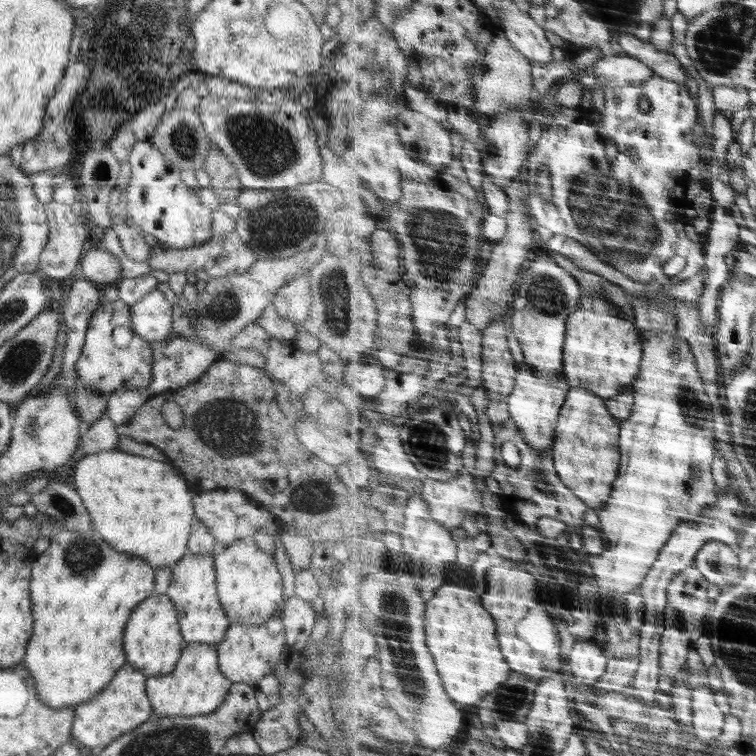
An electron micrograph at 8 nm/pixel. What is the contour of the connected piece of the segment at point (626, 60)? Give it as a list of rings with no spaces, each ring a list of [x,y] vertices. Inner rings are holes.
[[[610,52],[606,58],[595,65],[596,80],[602,86],[610,83],[625,88],[628,85],[642,84],[654,78],[657,72],[651,66],[642,63],[639,58],[626,55],[620,56]]]

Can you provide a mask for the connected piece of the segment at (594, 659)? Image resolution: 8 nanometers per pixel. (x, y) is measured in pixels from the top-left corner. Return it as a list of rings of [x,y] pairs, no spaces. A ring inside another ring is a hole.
[[[578,642],[570,658],[576,676],[588,684],[596,684],[606,674],[608,656],[594,642]]]

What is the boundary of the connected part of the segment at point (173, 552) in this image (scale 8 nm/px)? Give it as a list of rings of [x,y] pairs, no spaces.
[[[118,449],[103,450],[95,452],[94,454],[85,455],[76,464],[76,470],[74,470],[74,484],[76,484],[75,491],[80,495],[83,500],[84,506],[90,515],[92,522],[94,522],[94,530],[98,531],[102,538],[110,547],[116,549],[118,552],[130,553],[142,559],[146,560],[146,563],[152,565],[152,569],[159,568],[172,568],[188,550],[187,544],[190,538],[190,531],[195,523],[195,508],[193,503],[193,491],[186,482],[181,471],[175,467],[171,462],[164,462],[159,460],[152,460],[148,457],[136,456],[134,453],[127,453]]]

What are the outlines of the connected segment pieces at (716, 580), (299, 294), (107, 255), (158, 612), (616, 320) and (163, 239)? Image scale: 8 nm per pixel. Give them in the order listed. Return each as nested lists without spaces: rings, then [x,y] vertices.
[[[718,540],[708,542],[694,564],[698,564],[700,572],[704,572],[712,584],[718,584],[722,588],[732,588],[744,578],[740,556],[730,544]]]
[[[310,268],[284,285],[273,298],[273,305],[280,317],[293,323],[304,322],[310,317]]]
[[[92,245],[88,246],[80,268],[82,268],[82,276],[98,286],[117,283],[122,276],[118,258],[108,251]]]
[[[166,594],[151,595],[130,613],[125,626],[123,646],[126,662],[140,669],[146,678],[172,672],[187,642],[180,631],[176,606]]]
[[[584,294],[580,309],[572,313],[568,321],[564,370],[566,377],[572,380],[572,386],[592,388],[594,392],[600,392],[600,396],[606,400],[618,396],[626,384],[632,384],[638,378],[644,357],[645,342],[640,337],[638,326],[634,321],[624,317],[620,306],[604,297],[600,297],[600,295]]]
[[[137,141],[127,163],[131,167],[129,186],[122,208],[126,218],[144,235],[152,235],[164,247],[182,250],[202,245],[212,235],[212,210],[200,202],[196,189],[181,180],[180,172],[150,141]]]

